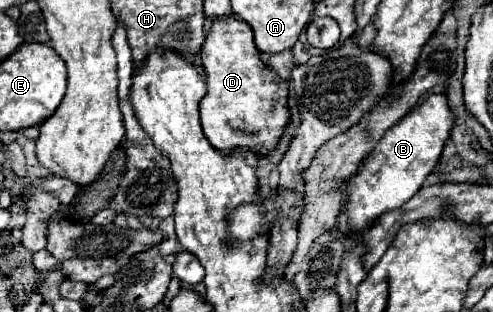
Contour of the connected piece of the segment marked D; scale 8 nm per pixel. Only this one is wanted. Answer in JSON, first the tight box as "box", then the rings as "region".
{"box":[201,16,291,156],"region":[[[229,16],[215,18],[201,48],[207,94],[201,100],[203,132],[223,154],[249,150],[261,156],[273,152],[287,128],[291,114],[287,106],[287,80],[277,76],[259,56],[247,22]]]}

